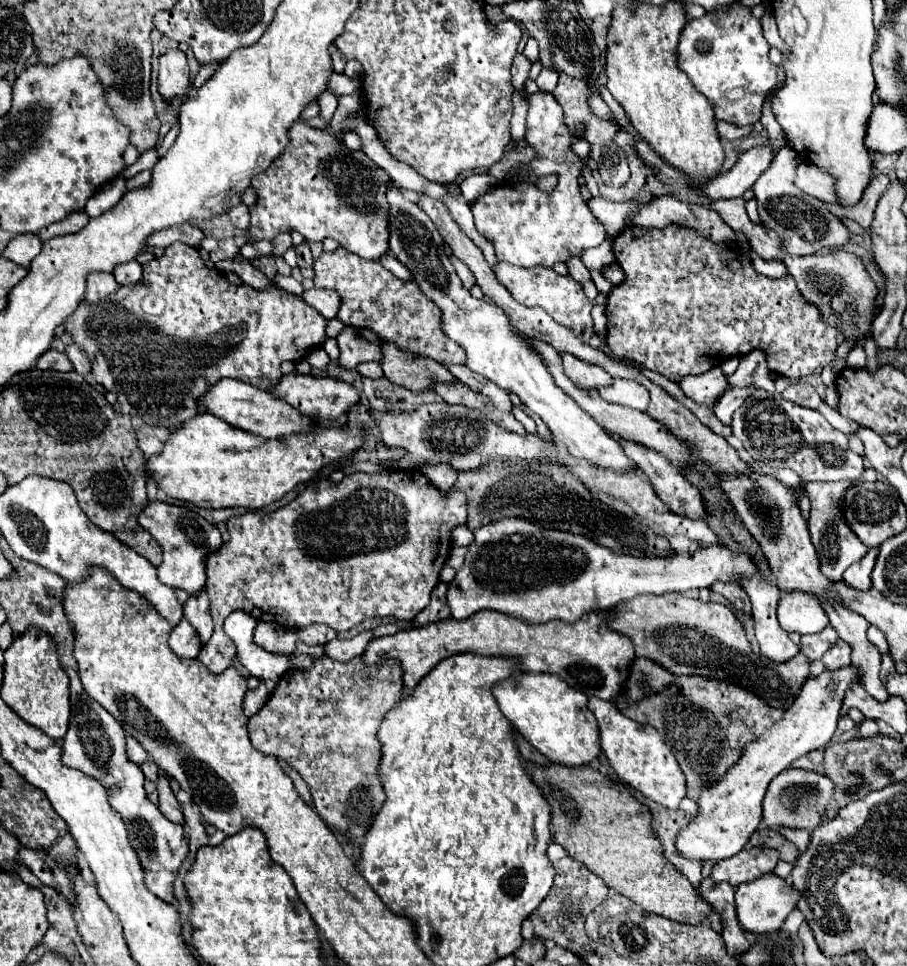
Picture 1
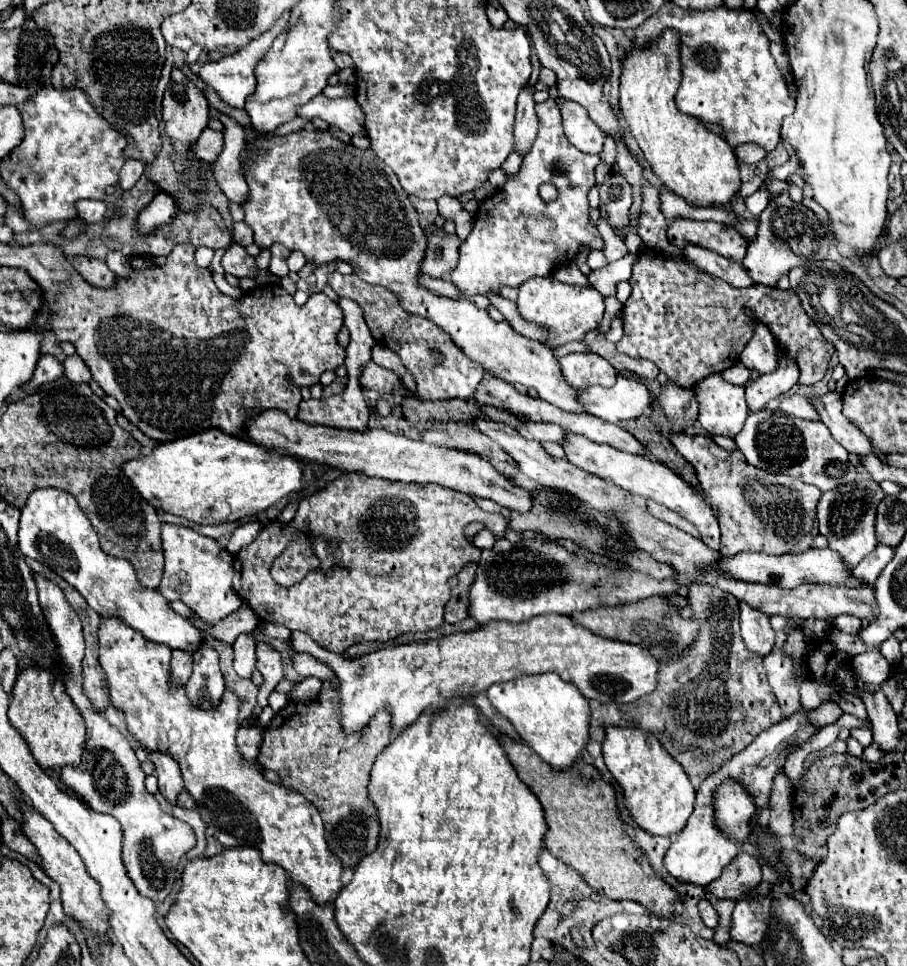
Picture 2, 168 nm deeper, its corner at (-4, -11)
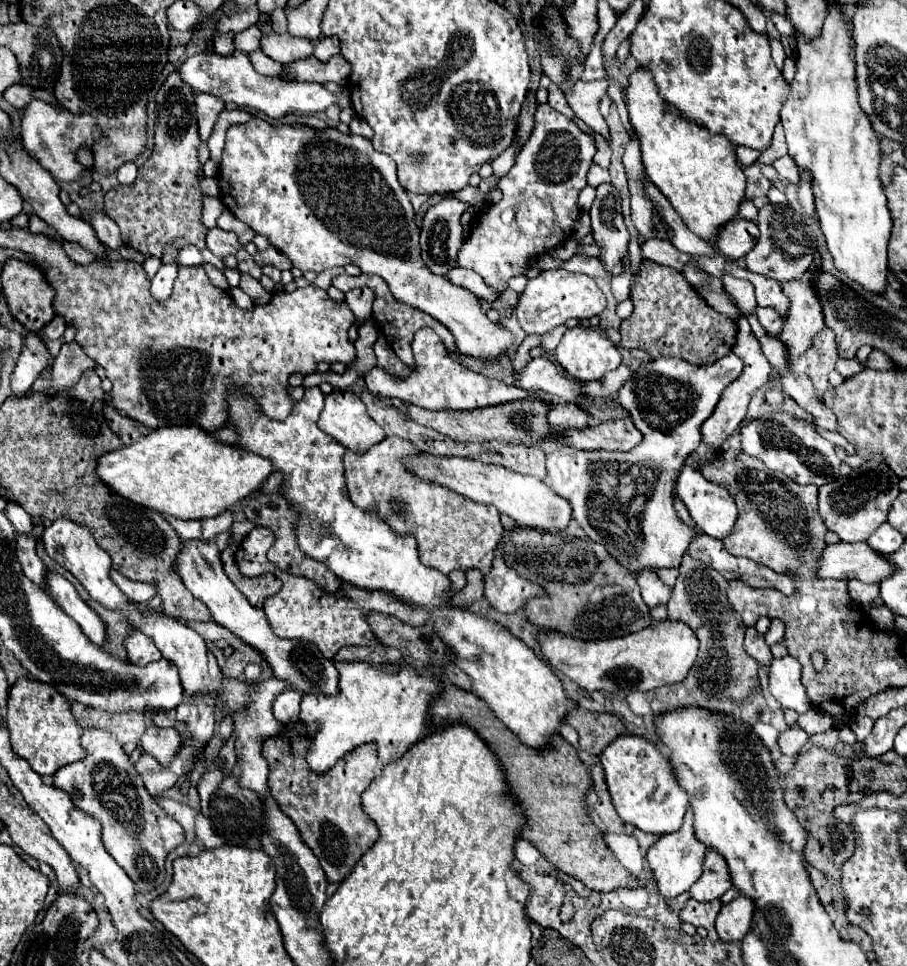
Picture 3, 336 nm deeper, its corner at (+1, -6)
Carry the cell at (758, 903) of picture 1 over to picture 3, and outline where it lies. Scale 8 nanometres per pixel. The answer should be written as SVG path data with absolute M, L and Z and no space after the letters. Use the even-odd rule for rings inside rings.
M739 895L731 903L723 905L717 919L715 919L715 931L723 941L741 941L751 927L753 917L753 901Z

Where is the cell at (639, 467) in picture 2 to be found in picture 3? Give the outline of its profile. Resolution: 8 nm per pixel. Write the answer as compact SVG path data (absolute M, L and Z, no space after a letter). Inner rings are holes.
M685 465L683 467L683 473L679 475L679 481L677 481L677 497L683 499L683 503L687 505L693 521L697 523L697 527L701 531L705 531L707 535L711 537L717 537L717 539L723 539L731 533L737 517L739 517L739 511L737 511L737 505L735 505L735 499L729 495L727 489L707 481L697 469Z

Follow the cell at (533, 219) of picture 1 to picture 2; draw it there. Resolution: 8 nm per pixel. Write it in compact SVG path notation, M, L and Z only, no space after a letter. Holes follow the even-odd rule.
M548 98L542 104L536 104L536 114L540 120L538 136L530 148L530 152L524 156L522 166L516 176L510 178L510 182L500 188L494 196L480 202L476 212L476 222L468 238L460 244L458 250L458 264L450 272L450 280L462 290L466 296L486 294L486 292L498 292L500 286L514 286L518 288L520 282L526 282L534 276L550 276L556 268L562 264L574 260L582 248L588 250L604 250L604 240L598 232L598 228L592 224L588 216L588 190L596 184L594 170L600 164L600 156L584 154L578 148L574 148L562 130L562 114L554 98ZM550 182L558 188L558 198L554 202L542 202L538 196L538 186Z

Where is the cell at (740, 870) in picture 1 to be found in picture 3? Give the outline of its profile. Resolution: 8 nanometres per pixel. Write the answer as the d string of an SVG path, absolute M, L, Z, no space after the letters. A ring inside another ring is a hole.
M709 849L703 859L703 873L691 885L689 893L697 901L713 901L719 899L729 889L731 889L731 879L729 879L727 863L719 853Z

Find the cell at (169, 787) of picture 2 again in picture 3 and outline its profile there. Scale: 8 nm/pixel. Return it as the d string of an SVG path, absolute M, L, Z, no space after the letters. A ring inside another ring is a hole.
M147 727L147 731L143 733L141 739L141 747L145 753L151 753L157 761L163 761L163 765L167 765L167 761L171 761L171 757L175 757L175 753L179 751L181 745L181 737L179 733L175 733L173 727L169 729L161 729L161 727Z

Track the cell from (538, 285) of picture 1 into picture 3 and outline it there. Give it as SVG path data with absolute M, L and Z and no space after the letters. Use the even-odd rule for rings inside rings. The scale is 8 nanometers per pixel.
M563 269L555 271L543 271L535 279L529 279L525 291L517 299L517 319L525 333L537 333L543 335L557 325L563 325L567 319L589 319L593 315L599 315L605 309L605 295L597 287L595 279L585 277L583 273L569 273Z

